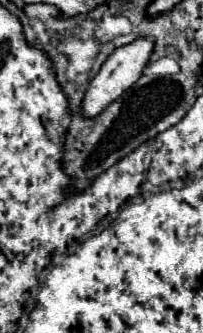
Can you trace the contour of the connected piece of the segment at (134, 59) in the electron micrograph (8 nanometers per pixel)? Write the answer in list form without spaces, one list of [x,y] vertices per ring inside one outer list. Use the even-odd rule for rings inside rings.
[[[137,38],[131,44],[121,46],[115,52],[111,52],[109,58],[103,62],[99,74],[91,80],[91,84],[89,84],[87,92],[85,92],[85,98],[83,98],[83,114],[89,114],[89,118],[97,116],[109,102],[117,100],[129,86],[133,86],[141,78],[143,68],[147,66],[147,62],[151,58],[153,48],[155,48],[155,44],[153,44],[151,38]]]

